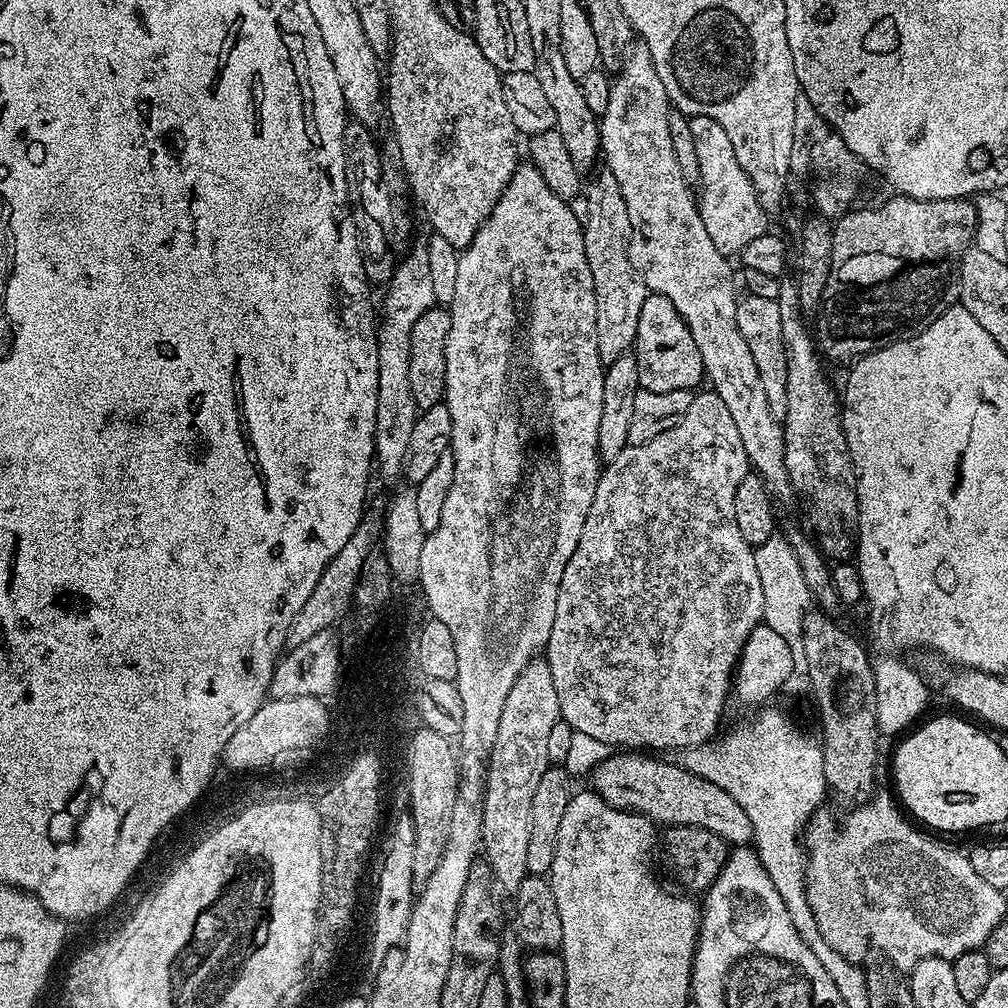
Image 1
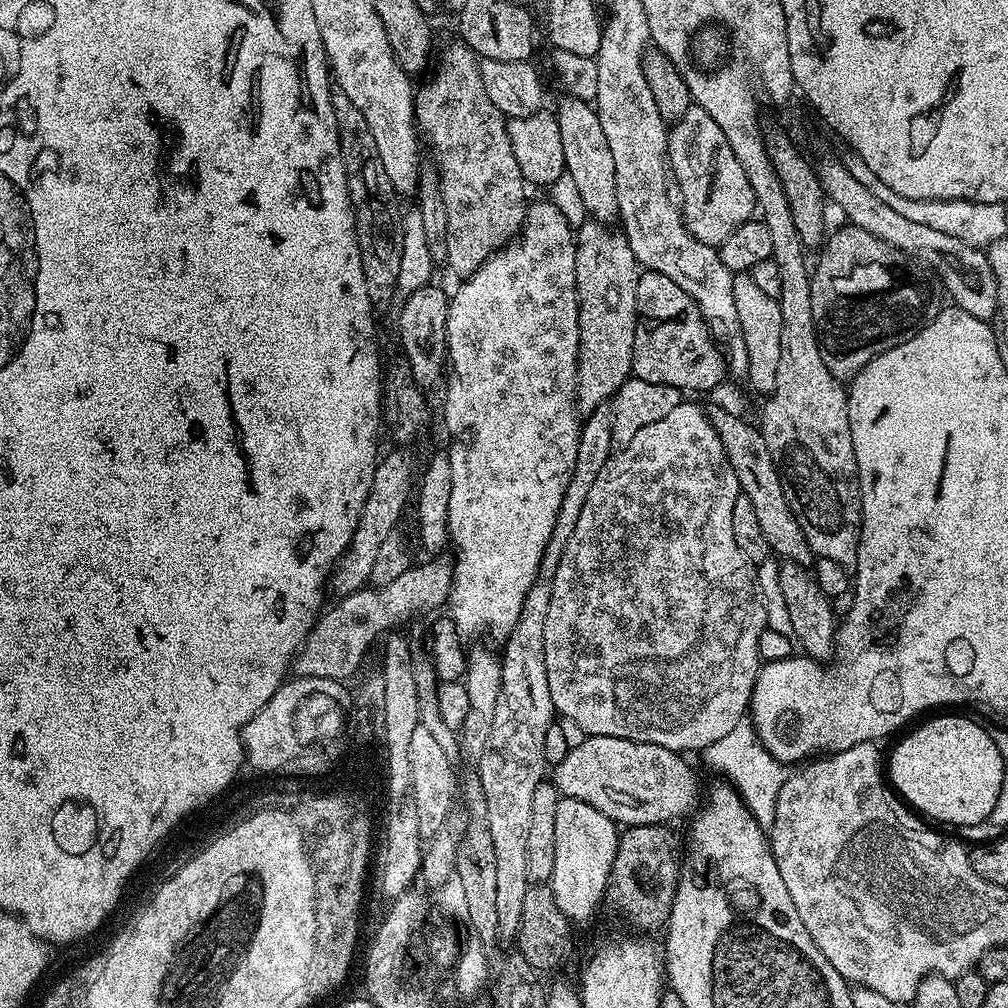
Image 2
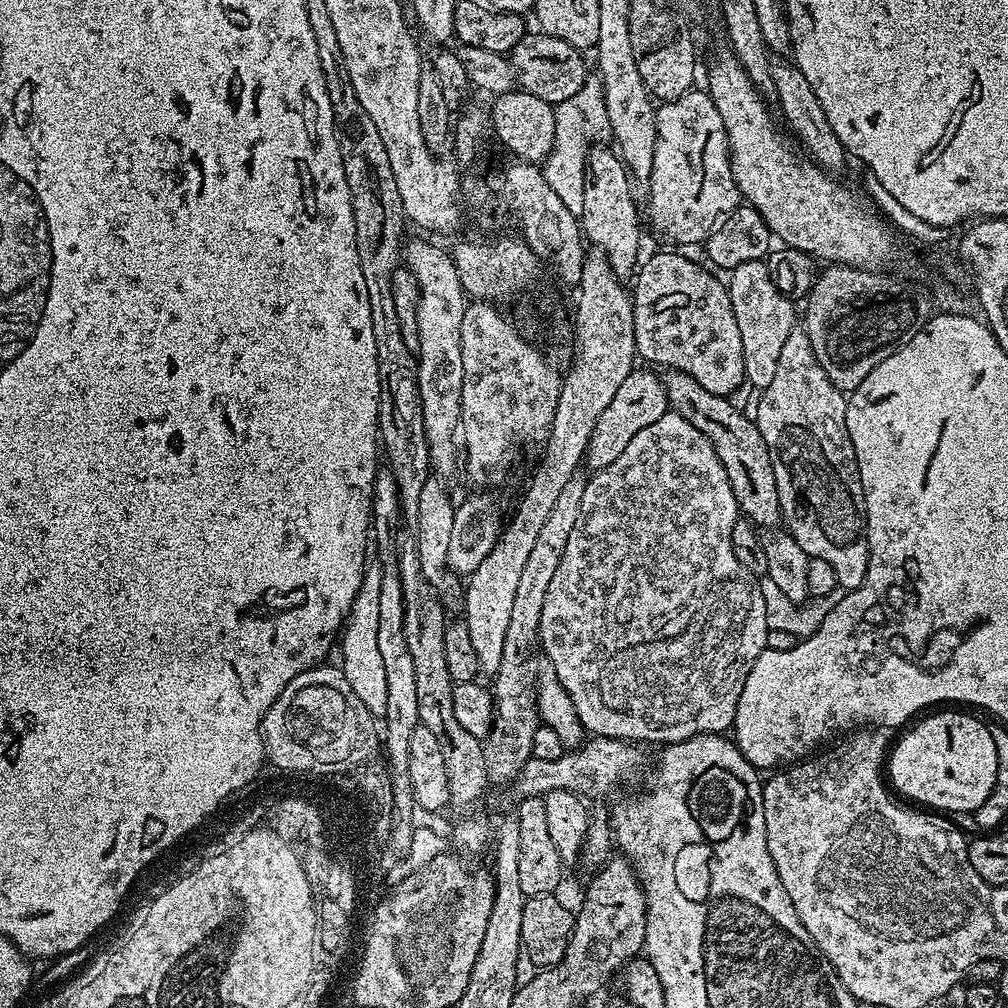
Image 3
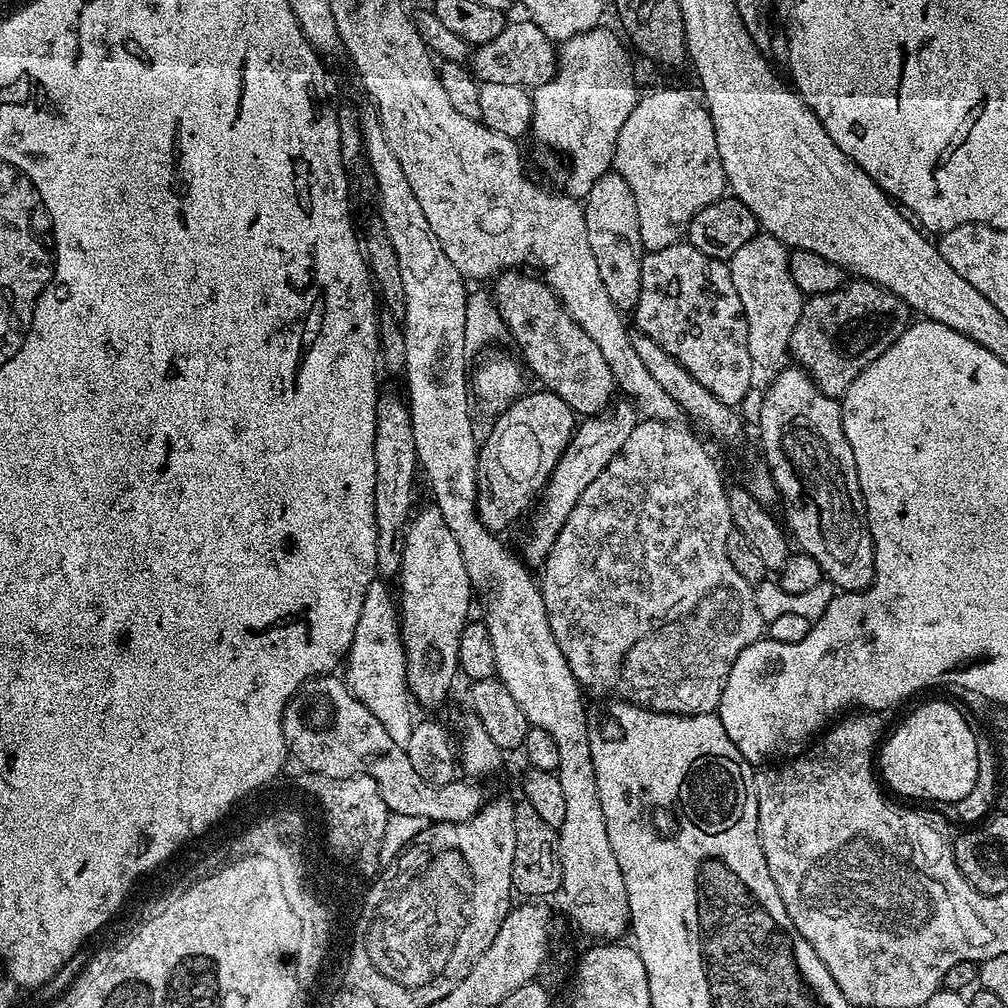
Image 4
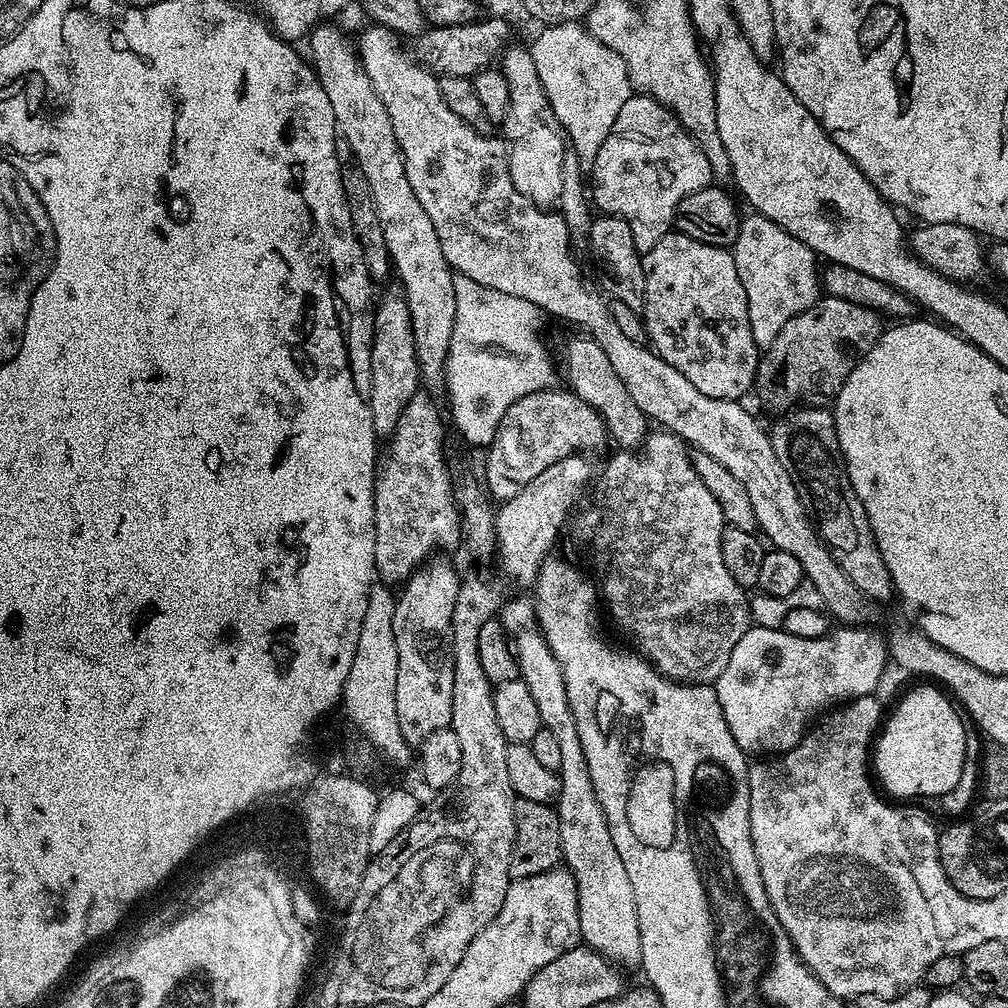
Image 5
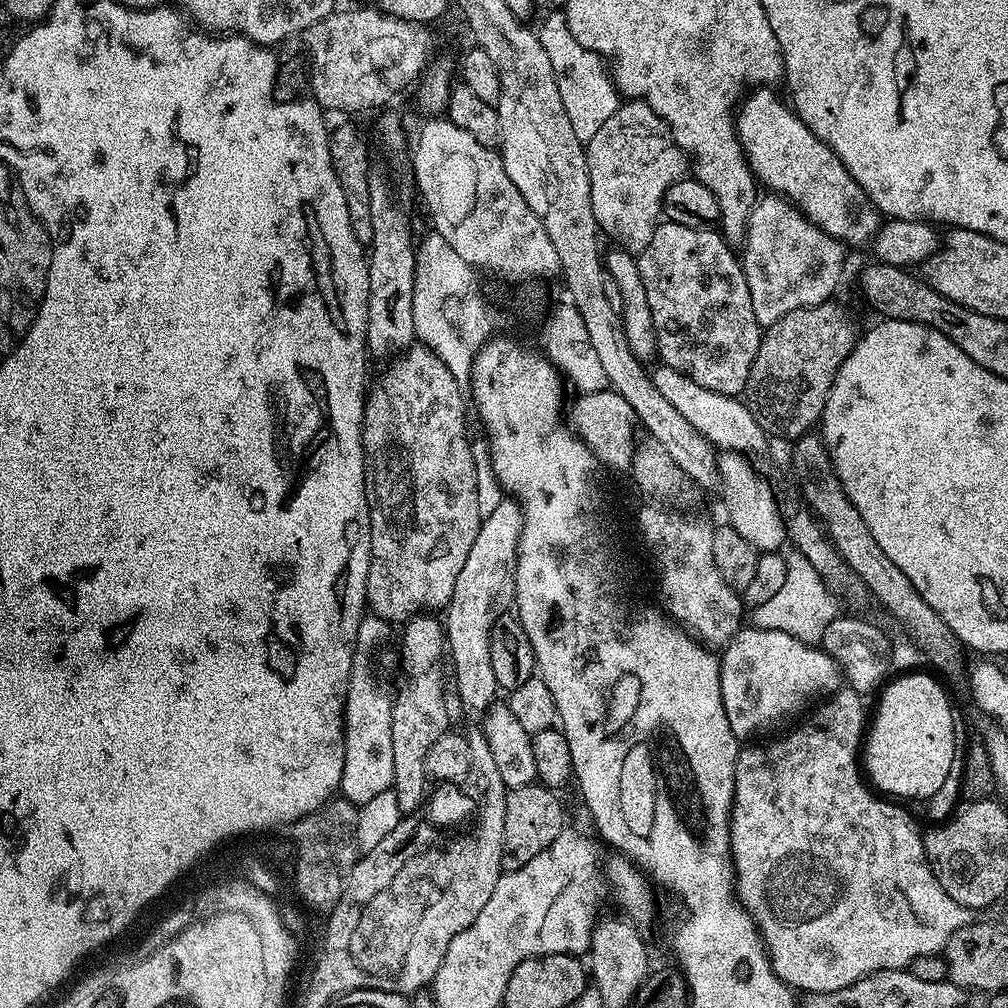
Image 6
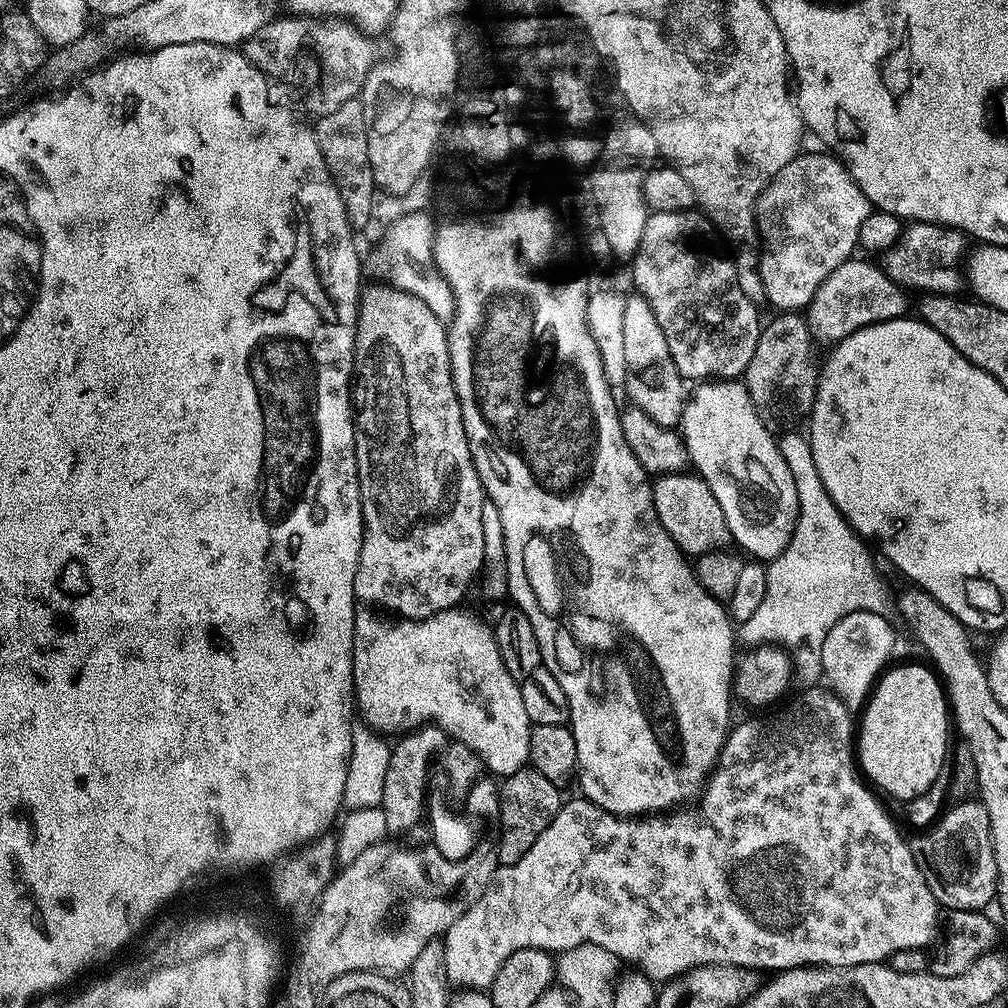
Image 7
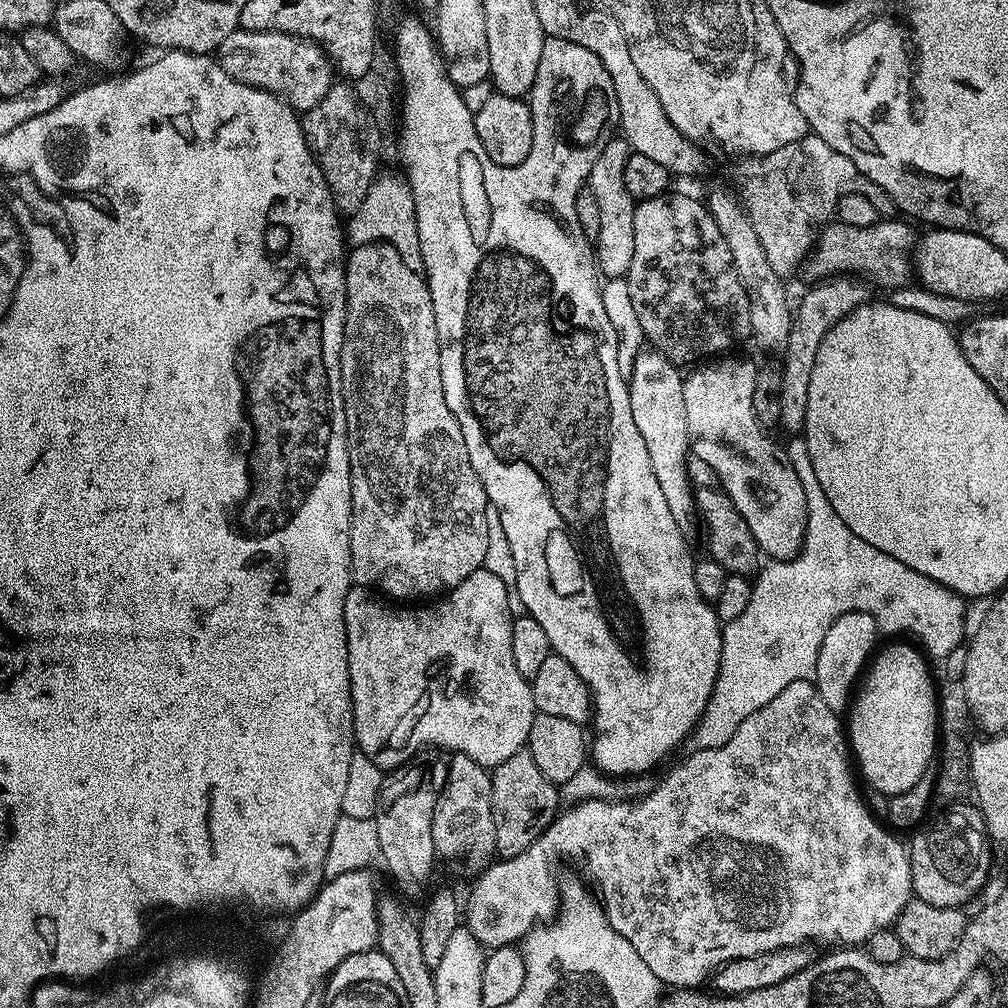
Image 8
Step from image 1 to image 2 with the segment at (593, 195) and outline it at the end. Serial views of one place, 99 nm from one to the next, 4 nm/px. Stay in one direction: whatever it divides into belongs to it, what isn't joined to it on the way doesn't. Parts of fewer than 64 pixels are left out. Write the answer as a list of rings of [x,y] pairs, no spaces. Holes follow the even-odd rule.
[[[588,218],[575,229],[576,237],[576,297],[580,303],[578,322],[580,323],[580,361],[576,371],[576,406],[581,413],[592,412],[599,404],[608,404],[616,391],[632,376],[634,358],[634,334],[638,327],[636,299],[641,266],[630,250],[623,231],[599,220]]]

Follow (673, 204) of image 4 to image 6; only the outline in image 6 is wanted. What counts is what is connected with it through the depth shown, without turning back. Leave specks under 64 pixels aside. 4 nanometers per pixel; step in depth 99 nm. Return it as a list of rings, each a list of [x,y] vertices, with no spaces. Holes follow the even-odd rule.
[[[628,100],[614,110],[598,132],[586,142],[588,173],[590,174],[590,202],[594,206],[597,229],[605,237],[613,236],[615,243],[633,254],[643,252],[654,238],[654,230],[662,220],[662,205],[666,190],[689,171],[690,164],[684,149],[672,139],[667,122],[643,100]]]

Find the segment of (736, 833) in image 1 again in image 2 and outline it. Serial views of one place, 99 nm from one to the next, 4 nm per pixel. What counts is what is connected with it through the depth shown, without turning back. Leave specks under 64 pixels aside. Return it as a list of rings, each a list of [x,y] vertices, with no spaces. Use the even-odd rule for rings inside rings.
[[[585,736],[582,746],[569,748],[566,758],[551,769],[550,780],[561,797],[569,796],[594,806],[594,810],[602,810],[618,826],[668,826],[679,816],[691,817],[702,800],[700,780],[684,760],[687,759],[681,753],[666,750],[666,746],[626,738]]]

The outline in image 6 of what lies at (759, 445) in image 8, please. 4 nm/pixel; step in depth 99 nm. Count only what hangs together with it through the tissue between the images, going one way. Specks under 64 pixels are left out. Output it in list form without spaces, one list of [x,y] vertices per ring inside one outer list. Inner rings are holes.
[[[724,452],[719,457],[720,465],[720,488],[724,492],[724,504],[728,507],[727,523],[732,525],[734,530],[738,530],[738,534],[742,534],[742,538],[746,538],[746,542],[750,542],[750,546],[754,546],[760,552],[774,552],[781,547],[780,543],[785,543],[786,529],[784,526],[784,513],[782,511],[781,501],[776,501],[776,496],[772,493],[772,488],[752,469],[752,464],[747,455],[738,452]]]

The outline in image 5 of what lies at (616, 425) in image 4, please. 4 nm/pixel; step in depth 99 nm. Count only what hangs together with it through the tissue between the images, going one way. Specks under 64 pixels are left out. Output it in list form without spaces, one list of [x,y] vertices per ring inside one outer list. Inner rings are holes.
[[[575,454],[554,462],[525,485],[520,493],[503,501],[495,509],[496,552],[498,557],[500,556],[501,566],[510,575],[535,577],[545,560],[549,559],[551,552],[548,551],[551,550],[556,534],[564,524],[572,502],[579,498],[584,483],[593,479],[594,470],[592,472],[587,458],[587,455]]]

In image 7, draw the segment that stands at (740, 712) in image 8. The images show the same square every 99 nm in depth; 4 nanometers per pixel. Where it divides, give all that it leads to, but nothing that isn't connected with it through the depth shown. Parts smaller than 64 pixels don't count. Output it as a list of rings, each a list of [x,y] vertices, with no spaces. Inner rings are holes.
[[[788,430],[779,437],[778,445],[783,461],[793,475],[798,518],[786,550],[767,565],[766,598],[762,598],[758,611],[739,625],[739,639],[743,643],[745,640],[748,646],[766,644],[770,634],[764,630],[772,628],[776,622],[794,626],[802,622],[808,622],[810,626],[810,622],[816,622],[816,636],[824,640],[824,628],[834,627],[843,616],[850,614],[848,608],[855,612],[886,608],[885,588],[876,584],[876,576],[881,569],[872,561],[869,545],[852,531],[844,521],[844,515],[834,506],[830,494],[826,494],[826,486],[822,486],[822,478],[818,478],[818,466],[814,466],[812,441],[803,431]],[[816,588],[820,588],[820,592],[816,592]],[[824,604],[828,604],[828,608],[824,608]]]

